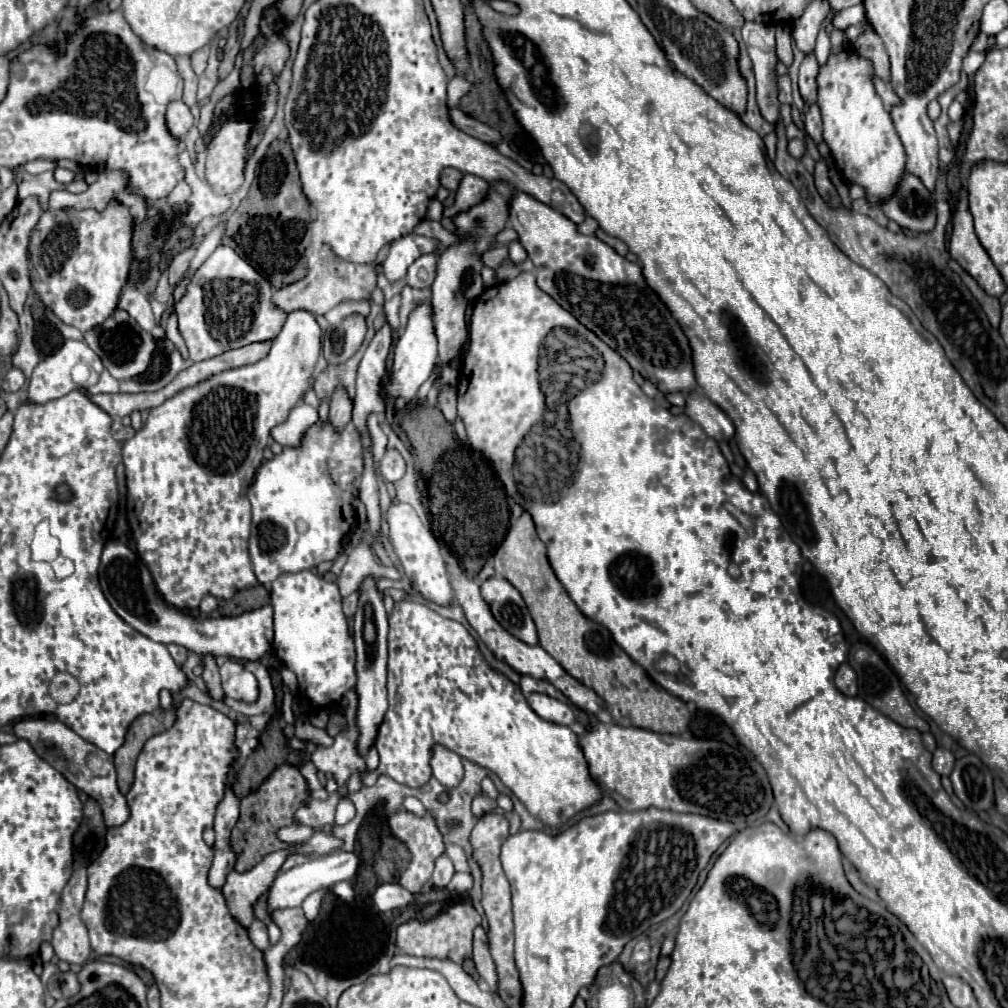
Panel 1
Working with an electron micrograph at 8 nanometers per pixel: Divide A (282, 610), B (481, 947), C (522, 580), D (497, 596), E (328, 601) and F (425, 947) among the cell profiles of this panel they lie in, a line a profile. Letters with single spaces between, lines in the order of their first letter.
A E
B
C
D
F

